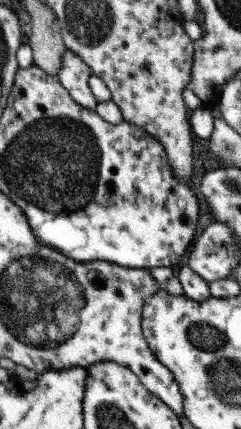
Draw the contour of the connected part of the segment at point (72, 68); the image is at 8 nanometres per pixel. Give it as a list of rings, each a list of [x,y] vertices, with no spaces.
[[[69,49],[63,51],[61,67],[57,71],[57,81],[81,108],[93,110],[98,101],[93,97],[87,85],[87,79],[91,74],[91,69],[75,53],[71,53]]]

